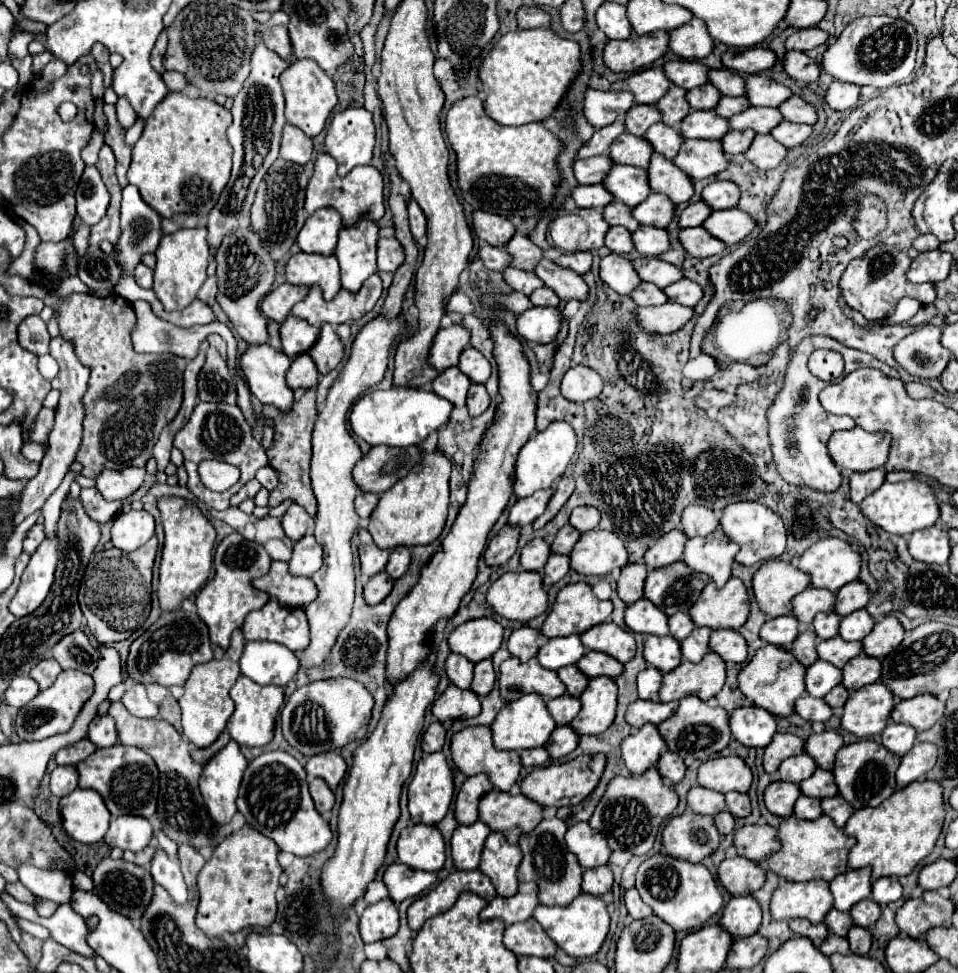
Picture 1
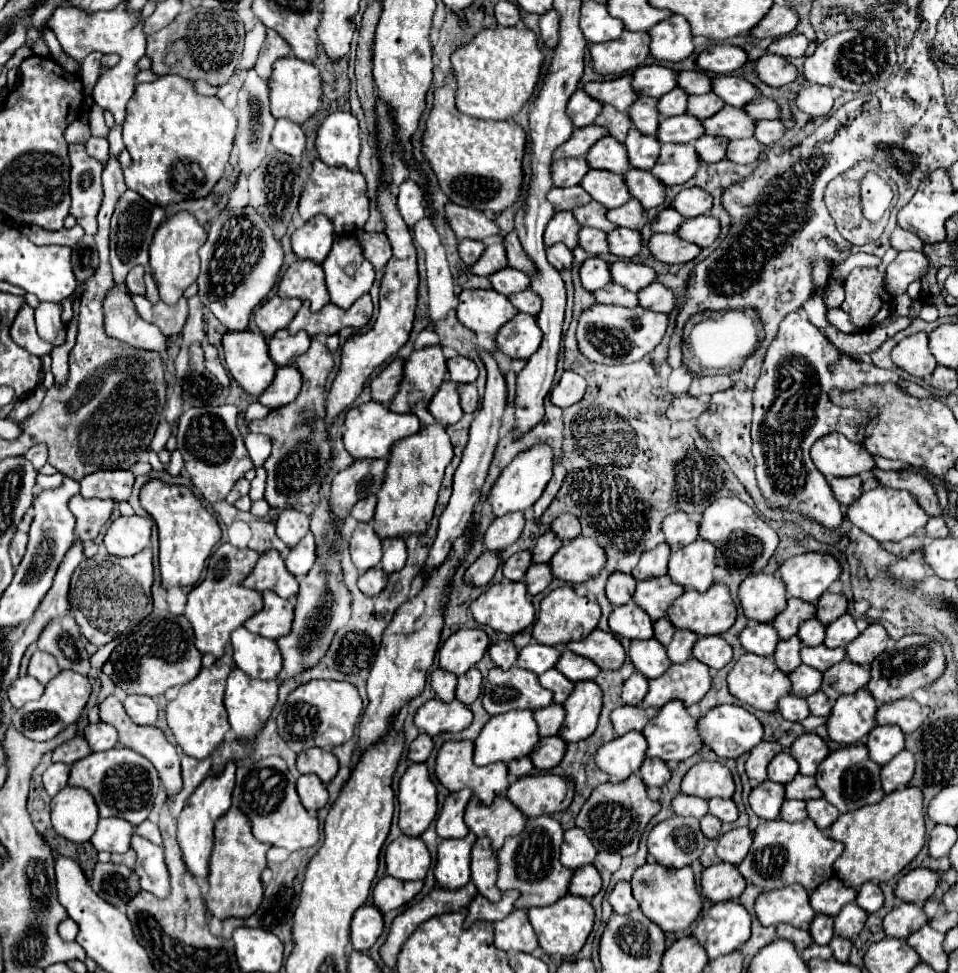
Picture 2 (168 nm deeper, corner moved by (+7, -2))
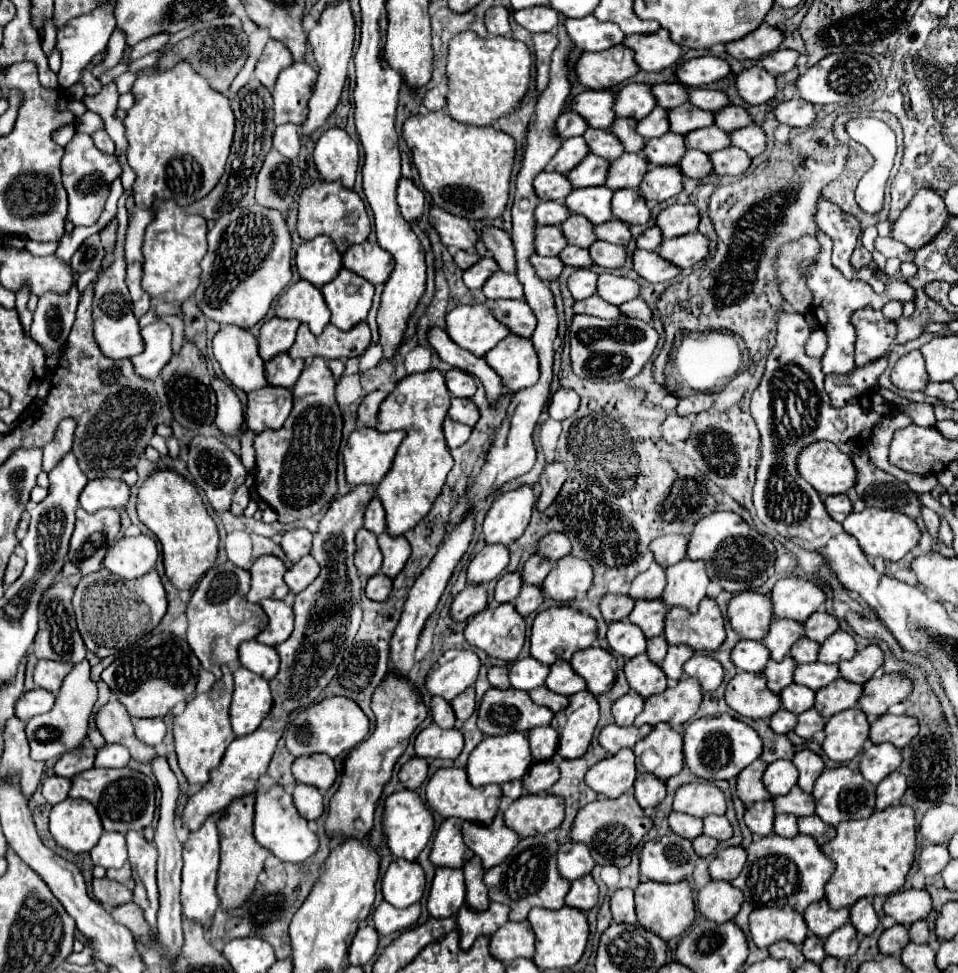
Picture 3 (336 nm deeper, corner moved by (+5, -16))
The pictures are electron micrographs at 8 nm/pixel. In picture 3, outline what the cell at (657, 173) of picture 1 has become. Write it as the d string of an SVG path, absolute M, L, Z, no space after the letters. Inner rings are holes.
M617 190L611 200L611 212L617 220L625 224L647 224L651 212L641 200L641 196L635 196L635 190Z

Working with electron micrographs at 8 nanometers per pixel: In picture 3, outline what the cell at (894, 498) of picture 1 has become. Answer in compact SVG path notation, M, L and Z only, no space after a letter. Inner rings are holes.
M865 508L859 514L849 514L843 522L843 530L857 538L863 554L873 556L873 558L883 558L889 562L901 560L911 548L919 544L921 532L909 516L903 516L901 512L891 512L891 510L881 510L881 508Z

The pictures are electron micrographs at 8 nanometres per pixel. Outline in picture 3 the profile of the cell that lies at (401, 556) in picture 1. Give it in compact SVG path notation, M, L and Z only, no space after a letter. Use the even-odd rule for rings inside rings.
M387 532L379 534L377 540L379 540L379 548L383 552L381 570L383 570L383 574L395 578L403 570L407 558L409 558L409 552L411 552L409 542L405 536L389 536Z

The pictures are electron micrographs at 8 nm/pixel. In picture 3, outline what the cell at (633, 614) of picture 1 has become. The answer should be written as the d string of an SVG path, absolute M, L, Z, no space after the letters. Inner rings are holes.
M621 620L621 622L609 624L607 642L613 652L621 654L623 658L633 658L633 656L645 652L647 638L629 620Z

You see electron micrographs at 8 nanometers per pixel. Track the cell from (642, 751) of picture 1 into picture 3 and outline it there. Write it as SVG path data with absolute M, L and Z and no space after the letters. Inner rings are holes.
M621 750L595 764L585 774L585 784L601 796L619 798L631 788L635 776L635 754L631 750Z

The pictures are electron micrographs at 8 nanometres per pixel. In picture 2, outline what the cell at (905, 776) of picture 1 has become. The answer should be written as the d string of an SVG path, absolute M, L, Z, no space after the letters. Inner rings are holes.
M903 750L901 754L897 754L897 758L893 758L893 762L887 762L881 770L881 782L885 794L907 786L913 774L915 774L915 756L913 752Z

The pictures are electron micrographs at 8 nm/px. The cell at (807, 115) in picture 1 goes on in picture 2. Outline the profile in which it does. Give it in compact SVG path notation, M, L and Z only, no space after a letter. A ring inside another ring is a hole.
M759 96L751 102L751 106L745 108L755 120L777 120L781 116L781 108L777 102L765 98L765 96Z

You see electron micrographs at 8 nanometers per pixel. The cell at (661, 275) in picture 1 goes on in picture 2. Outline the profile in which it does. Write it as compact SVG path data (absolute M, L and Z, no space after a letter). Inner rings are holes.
M617 260L611 264L611 274L613 280L633 292L643 290L645 286L649 286L651 282L655 282L657 274L653 268L639 264L639 262L631 262L631 260Z

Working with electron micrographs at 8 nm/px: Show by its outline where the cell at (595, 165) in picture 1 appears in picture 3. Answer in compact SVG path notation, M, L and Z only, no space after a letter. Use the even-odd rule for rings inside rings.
M541 172L533 180L533 190L539 196L539 200L557 200L557 202L563 202L573 188L571 188L569 180L563 174Z

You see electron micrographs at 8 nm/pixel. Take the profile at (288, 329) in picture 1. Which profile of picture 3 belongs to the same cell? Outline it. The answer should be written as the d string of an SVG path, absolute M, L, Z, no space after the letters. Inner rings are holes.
M279 354L275 356L273 360L265 362L265 376L267 376L267 382L271 386L283 386L283 388L291 388L301 370L303 370L305 362L303 360L293 360L289 354Z

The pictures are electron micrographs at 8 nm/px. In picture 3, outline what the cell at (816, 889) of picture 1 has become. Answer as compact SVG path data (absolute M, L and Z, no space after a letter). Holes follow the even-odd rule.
M759 908L749 916L751 938L757 948L767 948L779 940L803 944L807 938L807 924L793 908Z

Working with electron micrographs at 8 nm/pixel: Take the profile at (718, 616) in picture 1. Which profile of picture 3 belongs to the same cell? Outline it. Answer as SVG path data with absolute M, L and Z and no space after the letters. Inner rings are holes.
M703 598L695 614L669 608L665 616L667 644L687 644L693 650L717 650L725 640L725 620L711 598Z

